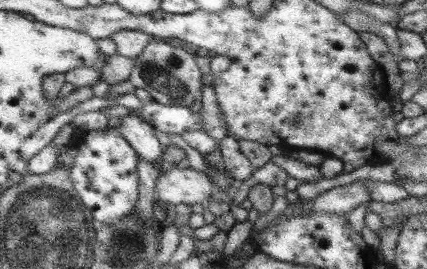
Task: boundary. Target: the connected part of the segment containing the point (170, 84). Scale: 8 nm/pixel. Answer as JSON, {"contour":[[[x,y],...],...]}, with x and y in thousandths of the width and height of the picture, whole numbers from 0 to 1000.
{"contour":[[[358,138],[351,160],[314,216],[314,245],[309,245],[309,264],[297,297],[316,327],[337,331],[337,338],[372,387],[400,394],[419,390],[440,401],[450,375],[473,353],[471,327],[478,320],[468,301],[471,275],[454,234],[454,208],[457,201],[445,193],[438,178],[405,175],[389,156],[361,149]]]}

